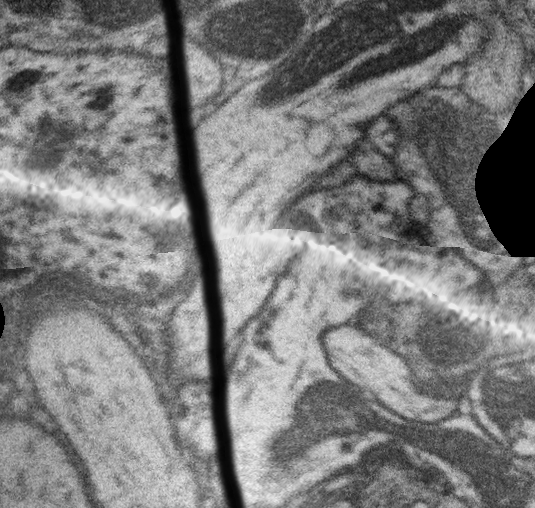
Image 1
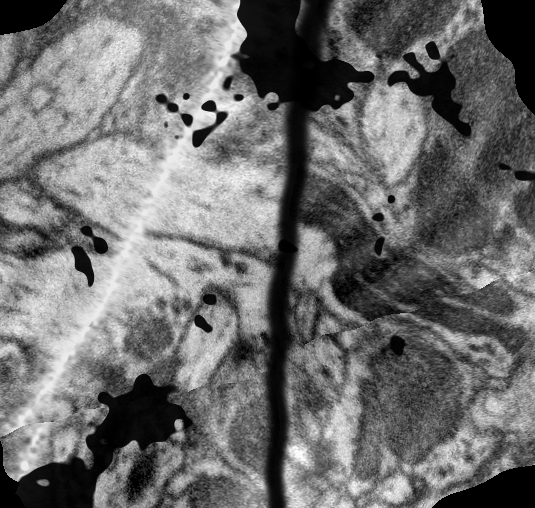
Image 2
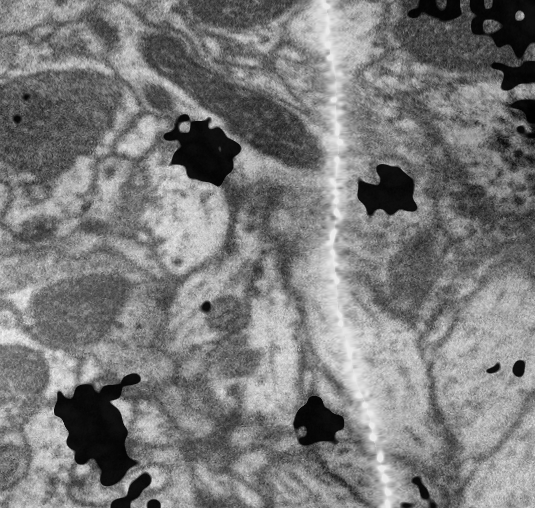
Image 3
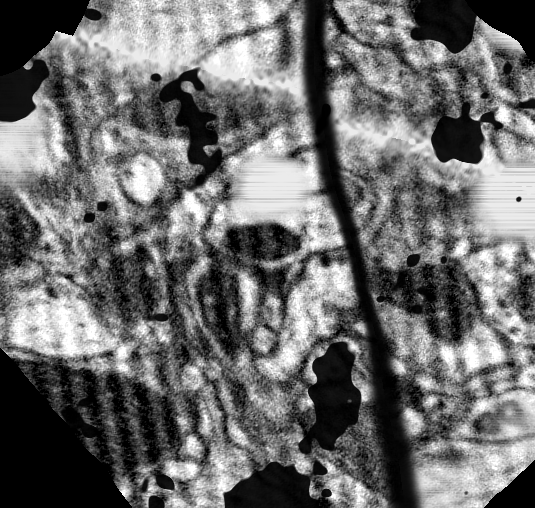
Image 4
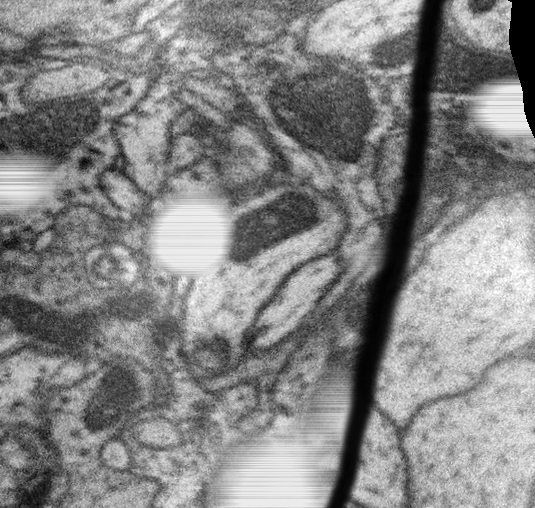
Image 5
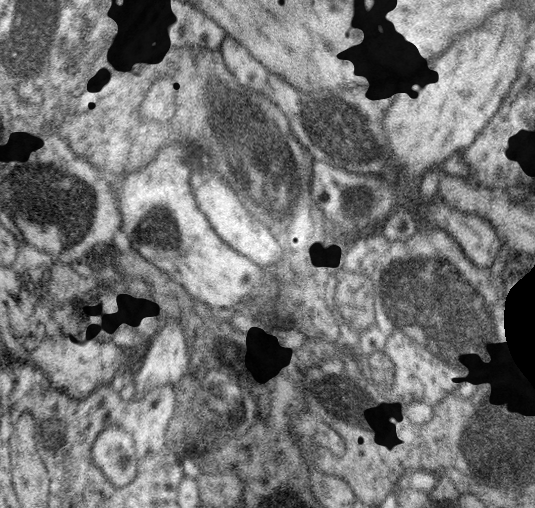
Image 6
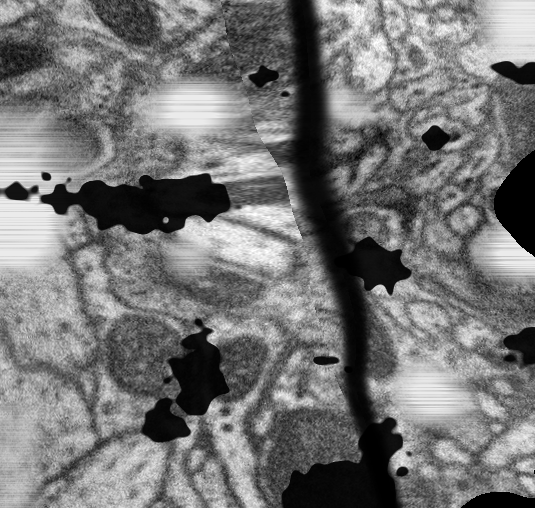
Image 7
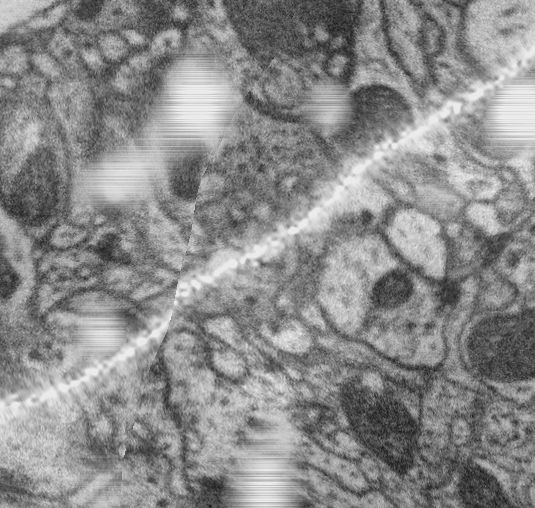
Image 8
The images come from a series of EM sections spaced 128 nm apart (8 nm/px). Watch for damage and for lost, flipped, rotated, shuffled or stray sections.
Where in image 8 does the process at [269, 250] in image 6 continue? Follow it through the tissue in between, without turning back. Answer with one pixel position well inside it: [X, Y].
[418, 236]

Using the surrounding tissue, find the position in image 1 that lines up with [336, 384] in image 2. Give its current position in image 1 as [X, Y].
[410, 197]

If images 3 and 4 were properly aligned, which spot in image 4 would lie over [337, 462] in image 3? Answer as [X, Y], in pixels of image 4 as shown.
[368, 12]

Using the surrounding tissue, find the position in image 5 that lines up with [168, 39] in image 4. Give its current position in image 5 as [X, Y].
[430, 296]

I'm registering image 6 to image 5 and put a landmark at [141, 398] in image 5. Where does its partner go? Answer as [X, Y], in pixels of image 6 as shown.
[353, 381]

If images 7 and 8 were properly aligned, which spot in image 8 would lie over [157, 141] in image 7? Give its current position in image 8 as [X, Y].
[432, 355]

